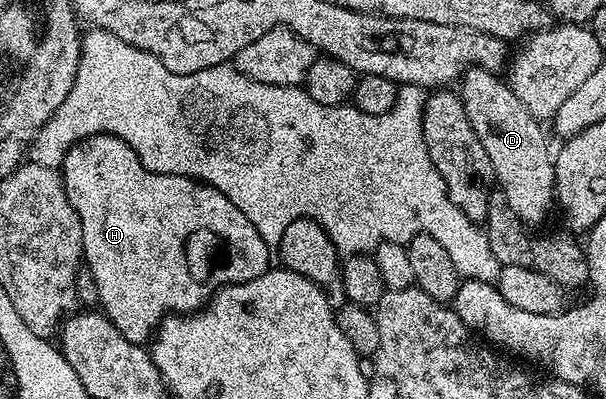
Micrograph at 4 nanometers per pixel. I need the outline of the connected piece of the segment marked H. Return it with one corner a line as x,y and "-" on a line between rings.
90,135
88,139
81,139
74,143
63,156
61,178
63,191
79,215
83,259
86,267
93,273
93,281
97,285
99,294
99,307
102,314
111,319
113,325
117,325
117,329
121,329
121,333
125,333
125,337
129,337
129,341
140,345
146,344
152,338
153,332
162,321
163,316
198,311
219,288
228,287
231,283
253,281
253,277
261,277
261,273
268,270
269,248
265,245
265,241
261,241
261,233
257,233
257,229
253,229
253,221
249,221
249,217
245,217
245,213
241,213
241,209
237,209
233,205
233,201
229,201
229,197
222,195
208,183
191,179
188,175
166,175
149,170
140,163
131,146
115,135

